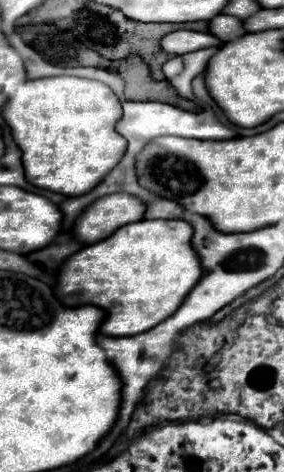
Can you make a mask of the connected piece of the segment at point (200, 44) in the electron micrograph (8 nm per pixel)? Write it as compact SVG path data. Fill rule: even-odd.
M176 30L176 32L162 38L162 48L174 56L188 54L188 52L202 50L202 48L210 48L210 46L216 46L216 48L222 46L222 42L218 38L214 38L214 34L210 34L210 32Z

